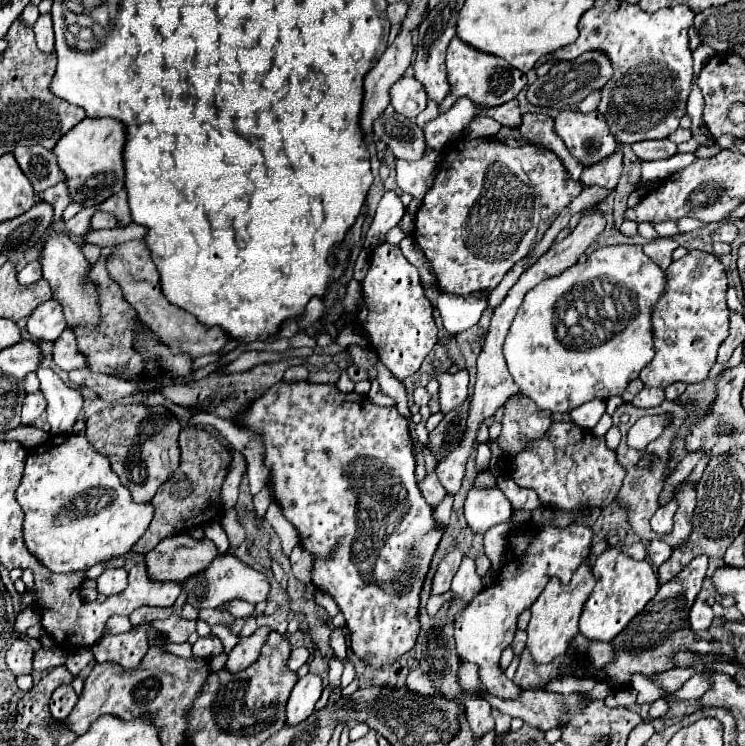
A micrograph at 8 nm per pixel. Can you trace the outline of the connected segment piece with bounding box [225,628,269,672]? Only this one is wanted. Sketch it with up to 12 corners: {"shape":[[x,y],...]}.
{"shape":[[257,628],[229,652],[225,670],[239,672],[259,658],[269,628]]}

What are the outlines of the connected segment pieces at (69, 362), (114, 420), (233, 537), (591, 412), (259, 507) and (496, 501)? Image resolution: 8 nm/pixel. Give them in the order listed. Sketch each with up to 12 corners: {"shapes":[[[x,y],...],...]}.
{"shapes":[[[65,330],[55,340],[53,360],[69,372],[87,368],[75,334]],[[111,404],[87,420],[135,502],[179,466],[179,420]],[[234,508],[224,514],[222,527],[233,548],[245,540]],[[587,402],[569,412],[579,428],[593,428],[603,414],[605,402]],[[267,484],[255,498],[257,516],[265,516],[273,502],[271,486]],[[471,488],[465,520],[487,532],[509,520],[511,502],[499,488]]]}

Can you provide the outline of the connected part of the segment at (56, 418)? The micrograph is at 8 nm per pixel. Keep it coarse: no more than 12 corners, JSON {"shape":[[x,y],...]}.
{"shape":[[37,368],[51,434],[71,434],[83,398]]}

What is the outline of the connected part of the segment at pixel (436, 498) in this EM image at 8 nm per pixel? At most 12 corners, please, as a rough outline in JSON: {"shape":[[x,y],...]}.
{"shape":[[433,470],[419,482],[423,498],[431,506],[447,494]]}

